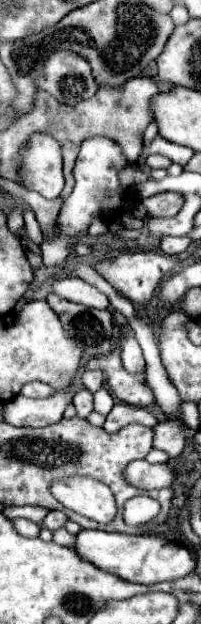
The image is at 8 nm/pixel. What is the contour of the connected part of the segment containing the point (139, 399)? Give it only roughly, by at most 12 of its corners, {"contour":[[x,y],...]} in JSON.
{"contour":[[119,351],[85,365],[107,373],[119,401],[147,407],[153,391],[143,375],[127,373]]}

